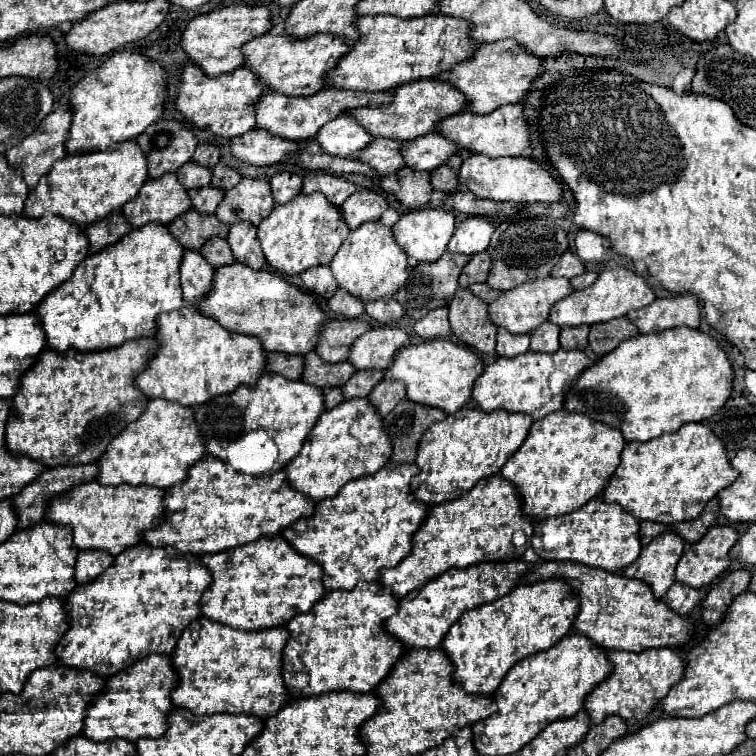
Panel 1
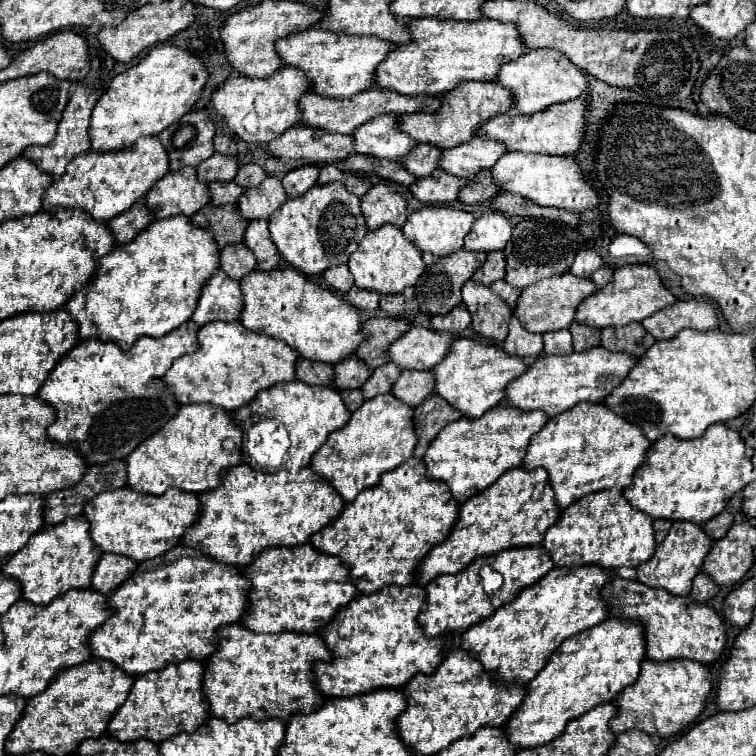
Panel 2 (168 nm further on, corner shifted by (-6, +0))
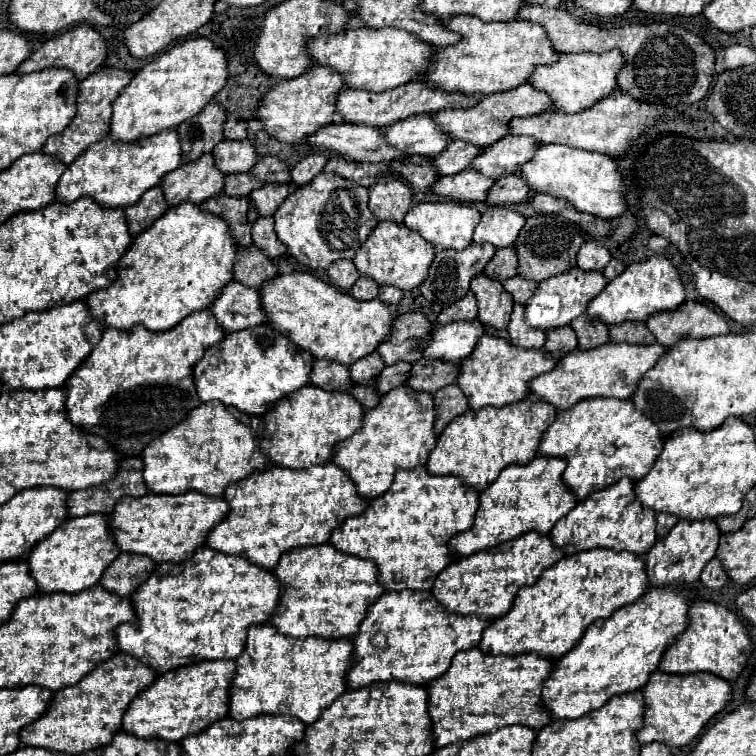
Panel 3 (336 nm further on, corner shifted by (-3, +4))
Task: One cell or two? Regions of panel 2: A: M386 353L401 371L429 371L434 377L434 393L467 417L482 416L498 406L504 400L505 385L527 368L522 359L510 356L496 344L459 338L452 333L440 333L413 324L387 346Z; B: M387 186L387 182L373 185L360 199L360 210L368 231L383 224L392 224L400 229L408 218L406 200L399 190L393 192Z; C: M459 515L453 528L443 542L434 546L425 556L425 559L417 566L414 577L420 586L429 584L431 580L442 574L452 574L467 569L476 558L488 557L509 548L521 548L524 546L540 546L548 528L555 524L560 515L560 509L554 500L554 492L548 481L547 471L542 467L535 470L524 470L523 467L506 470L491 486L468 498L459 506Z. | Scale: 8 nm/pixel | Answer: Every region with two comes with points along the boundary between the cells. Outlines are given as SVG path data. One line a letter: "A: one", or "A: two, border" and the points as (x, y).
A: two, border (455, 336), (449, 343), (447, 351), (442, 358), (427, 370)
B: one
C: one

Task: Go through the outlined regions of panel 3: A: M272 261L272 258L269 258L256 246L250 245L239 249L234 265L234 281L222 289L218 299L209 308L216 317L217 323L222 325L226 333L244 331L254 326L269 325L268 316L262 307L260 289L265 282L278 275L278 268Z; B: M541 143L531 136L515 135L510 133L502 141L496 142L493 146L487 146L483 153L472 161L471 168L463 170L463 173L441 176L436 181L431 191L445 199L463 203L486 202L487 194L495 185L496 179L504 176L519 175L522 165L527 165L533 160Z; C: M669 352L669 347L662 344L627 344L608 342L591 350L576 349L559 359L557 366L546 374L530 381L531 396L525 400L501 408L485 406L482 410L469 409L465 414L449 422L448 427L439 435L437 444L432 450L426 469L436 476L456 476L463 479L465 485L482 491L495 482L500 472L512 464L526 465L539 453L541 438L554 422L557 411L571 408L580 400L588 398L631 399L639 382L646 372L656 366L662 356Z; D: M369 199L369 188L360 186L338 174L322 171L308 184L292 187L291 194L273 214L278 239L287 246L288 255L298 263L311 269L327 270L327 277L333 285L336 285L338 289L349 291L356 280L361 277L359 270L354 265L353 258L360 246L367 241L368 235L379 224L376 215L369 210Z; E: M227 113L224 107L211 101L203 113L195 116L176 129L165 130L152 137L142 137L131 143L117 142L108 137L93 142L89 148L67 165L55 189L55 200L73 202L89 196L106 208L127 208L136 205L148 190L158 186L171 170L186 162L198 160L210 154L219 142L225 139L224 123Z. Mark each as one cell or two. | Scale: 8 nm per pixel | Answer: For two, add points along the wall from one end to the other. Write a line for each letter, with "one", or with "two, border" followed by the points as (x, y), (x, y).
A: two, border (234, 281), (237, 280), (259, 291)
B: two, border (471, 167), (475, 167), (482, 173), (495, 179)
C: two, border (531, 396), (534, 395), (548, 401), (557, 410)
D: two, border (352, 260), (341, 258), (334, 261), (327, 269)
E: two, border (176, 129), (175, 131), (181, 145), (183, 162)

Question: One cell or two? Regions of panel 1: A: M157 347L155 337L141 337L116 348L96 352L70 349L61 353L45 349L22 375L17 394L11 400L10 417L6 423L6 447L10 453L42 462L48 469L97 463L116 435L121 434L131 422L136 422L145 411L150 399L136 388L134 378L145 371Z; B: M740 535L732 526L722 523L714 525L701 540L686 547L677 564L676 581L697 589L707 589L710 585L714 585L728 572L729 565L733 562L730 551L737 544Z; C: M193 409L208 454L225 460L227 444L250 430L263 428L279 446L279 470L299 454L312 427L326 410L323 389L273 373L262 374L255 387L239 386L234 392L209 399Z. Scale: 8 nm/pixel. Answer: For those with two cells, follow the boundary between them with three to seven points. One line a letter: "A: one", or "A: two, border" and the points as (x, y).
A: one
B: one
C: one

